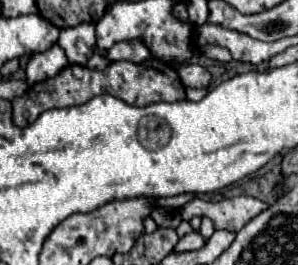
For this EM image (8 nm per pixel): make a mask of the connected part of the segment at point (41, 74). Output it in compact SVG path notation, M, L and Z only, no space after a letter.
M53 44L49 50L45 52L37 52L29 58L25 74L27 74L27 84L33 86L41 80L53 78L57 76L57 72L61 72L61 68L65 68L69 64L65 52L61 52L59 44Z

